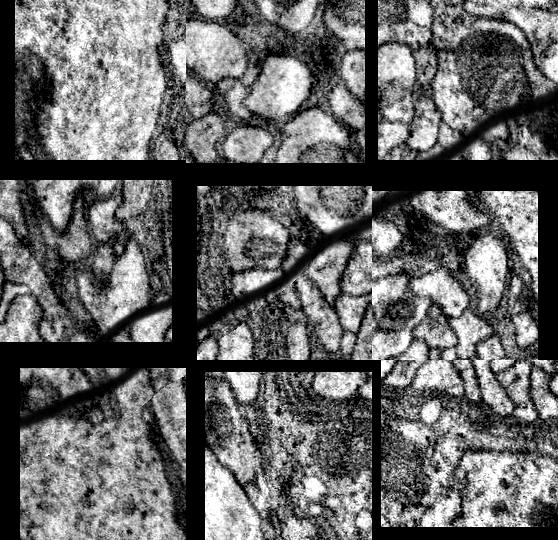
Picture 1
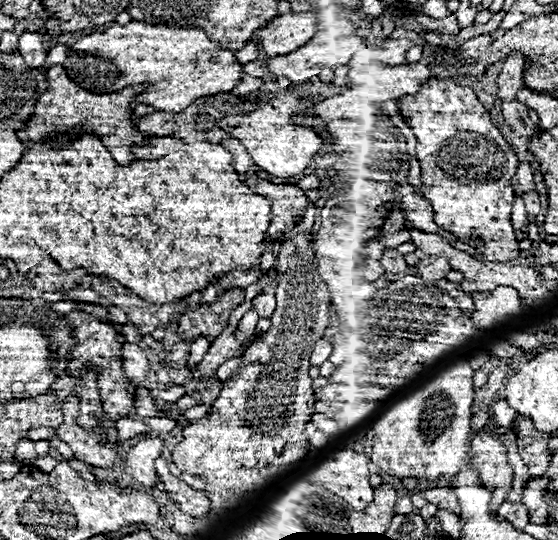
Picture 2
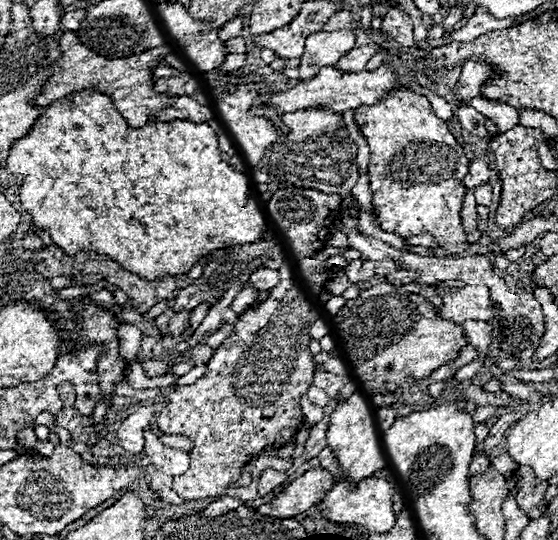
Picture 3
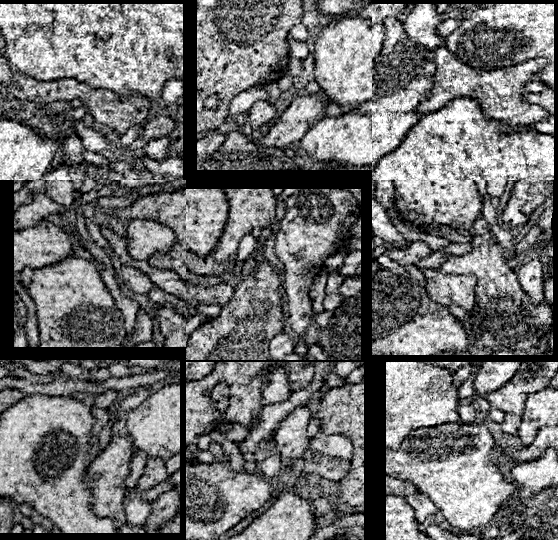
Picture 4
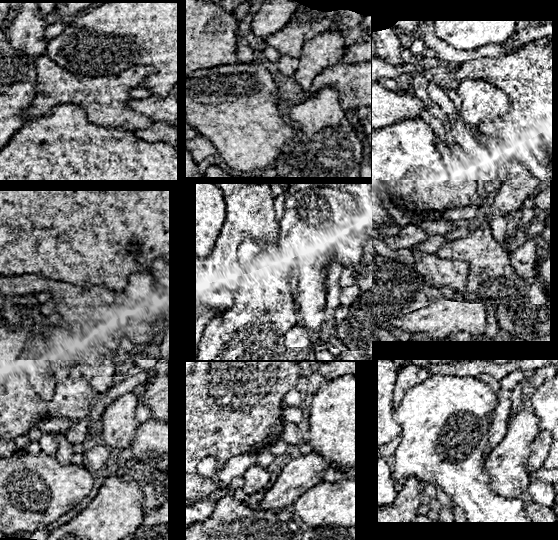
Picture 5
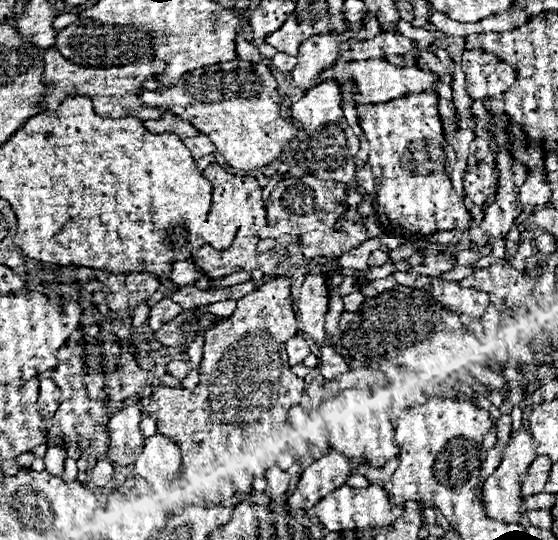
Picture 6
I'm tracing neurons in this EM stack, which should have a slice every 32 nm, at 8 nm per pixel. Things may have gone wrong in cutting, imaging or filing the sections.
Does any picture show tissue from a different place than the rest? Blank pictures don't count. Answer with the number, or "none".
1

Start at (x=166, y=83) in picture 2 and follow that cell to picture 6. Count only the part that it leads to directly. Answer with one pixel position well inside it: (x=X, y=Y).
(x=149, y=20)

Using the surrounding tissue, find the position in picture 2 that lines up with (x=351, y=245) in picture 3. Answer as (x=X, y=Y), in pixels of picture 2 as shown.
(x=407, y=237)

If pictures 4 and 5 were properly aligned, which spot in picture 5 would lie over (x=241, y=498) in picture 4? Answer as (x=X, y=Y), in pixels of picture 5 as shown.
(x=67, y=488)

